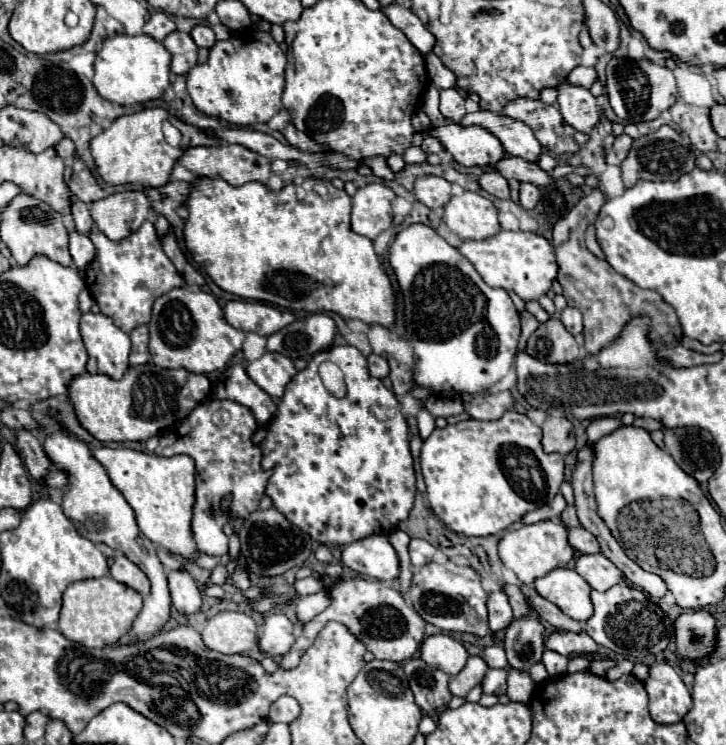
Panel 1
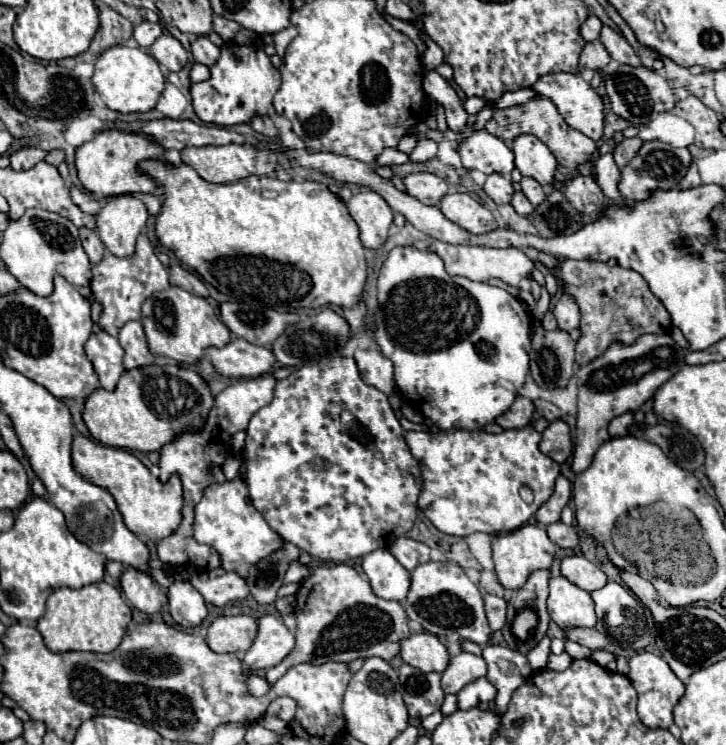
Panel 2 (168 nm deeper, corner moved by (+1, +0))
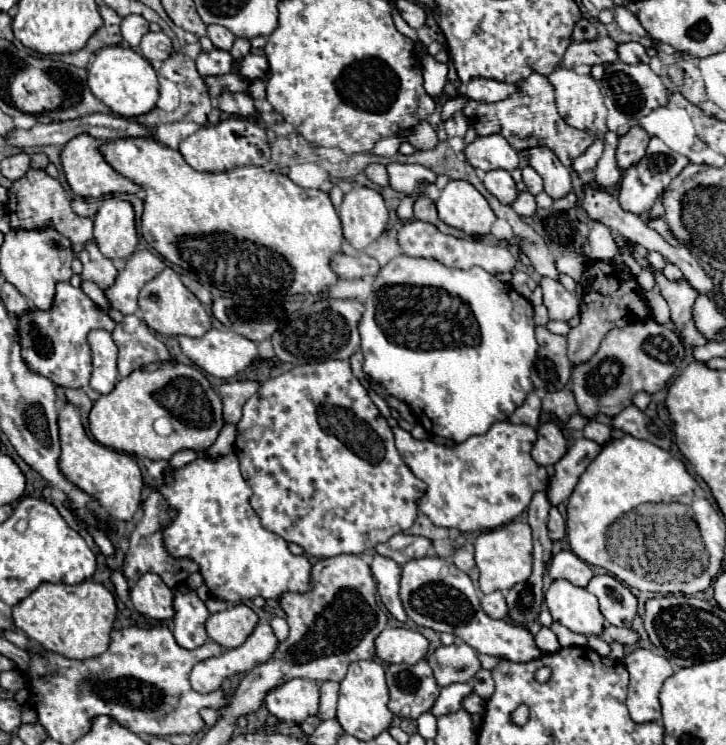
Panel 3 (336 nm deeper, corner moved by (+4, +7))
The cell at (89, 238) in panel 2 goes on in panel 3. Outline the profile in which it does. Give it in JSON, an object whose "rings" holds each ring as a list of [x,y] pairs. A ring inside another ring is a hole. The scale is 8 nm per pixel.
{"rings":[[[93,240],[85,244],[85,248],[77,254],[77,258],[83,262],[81,278],[97,282],[99,288],[109,286],[109,282],[113,282],[113,278],[117,276],[117,268],[113,266],[113,262],[109,258],[105,258],[101,254],[101,250],[97,248],[97,244]]]}

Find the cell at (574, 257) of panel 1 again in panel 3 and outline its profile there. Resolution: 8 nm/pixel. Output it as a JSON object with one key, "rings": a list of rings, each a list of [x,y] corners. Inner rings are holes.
{"rings":[[[593,260],[583,268],[583,280],[577,284],[581,292],[581,322],[567,334],[569,340],[569,360],[573,364],[589,360],[603,336],[613,328],[625,328],[631,322],[645,322],[651,318],[651,308],[643,296],[643,288],[637,284],[635,276],[615,266],[613,262]]]}

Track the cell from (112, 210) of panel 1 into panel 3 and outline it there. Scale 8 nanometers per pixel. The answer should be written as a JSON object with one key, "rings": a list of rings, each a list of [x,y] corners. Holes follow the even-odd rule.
{"rings":[[[105,198],[93,219],[93,239],[107,258],[125,260],[135,252],[137,226],[131,202]]]}

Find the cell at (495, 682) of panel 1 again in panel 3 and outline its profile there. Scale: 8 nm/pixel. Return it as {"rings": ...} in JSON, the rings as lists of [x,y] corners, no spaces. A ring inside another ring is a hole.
{"rings":[[[459,682],[459,684],[453,684],[453,686],[445,686],[445,688],[441,688],[441,696],[433,704],[433,710],[431,712],[437,718],[443,716],[443,714],[457,712],[457,710],[461,710],[461,704],[463,704],[463,700],[469,694],[473,694],[473,686],[467,684],[467,682]]]}

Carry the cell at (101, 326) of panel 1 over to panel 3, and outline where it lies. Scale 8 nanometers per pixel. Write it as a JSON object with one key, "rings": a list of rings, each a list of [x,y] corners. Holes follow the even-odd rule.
{"rings":[[[91,330],[89,332],[89,346],[93,354],[93,374],[91,374],[91,388],[99,394],[107,394],[113,390],[115,382],[119,380],[117,372],[117,346],[107,330]]]}

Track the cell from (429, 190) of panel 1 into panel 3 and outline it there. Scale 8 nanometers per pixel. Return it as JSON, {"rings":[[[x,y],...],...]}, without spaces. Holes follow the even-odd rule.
{"rings":[[[389,164],[389,184],[393,190],[413,194],[437,180],[437,174],[421,164]]]}

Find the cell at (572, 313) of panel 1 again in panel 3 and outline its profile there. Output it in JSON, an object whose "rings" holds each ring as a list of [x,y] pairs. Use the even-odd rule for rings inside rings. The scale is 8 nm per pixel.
{"rings":[[[543,278],[541,288],[543,304],[547,306],[551,320],[571,320],[579,314],[579,298],[573,292],[565,290],[559,280]]]}

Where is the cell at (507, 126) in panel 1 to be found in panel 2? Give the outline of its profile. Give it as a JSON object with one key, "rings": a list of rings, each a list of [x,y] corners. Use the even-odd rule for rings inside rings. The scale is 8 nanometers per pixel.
{"rings":[[[520,135],[514,139],[512,151],[516,157],[516,167],[522,175],[536,179],[540,185],[554,183],[558,161],[540,139],[536,139],[534,135]]]}

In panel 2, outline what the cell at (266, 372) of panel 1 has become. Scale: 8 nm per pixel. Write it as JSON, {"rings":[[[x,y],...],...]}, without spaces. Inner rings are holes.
{"rings":[[[240,337],[232,339],[226,347],[208,347],[206,355],[222,377],[254,379],[272,371],[276,357],[270,349],[252,345]]]}

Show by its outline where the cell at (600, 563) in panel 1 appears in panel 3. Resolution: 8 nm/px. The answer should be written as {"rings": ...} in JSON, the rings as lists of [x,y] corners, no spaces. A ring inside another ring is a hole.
{"rings":[[[563,550],[563,552],[559,552],[559,554],[555,554],[551,558],[549,576],[553,580],[565,578],[565,580],[569,580],[575,586],[587,586],[589,580],[593,578],[593,570],[577,554]]]}

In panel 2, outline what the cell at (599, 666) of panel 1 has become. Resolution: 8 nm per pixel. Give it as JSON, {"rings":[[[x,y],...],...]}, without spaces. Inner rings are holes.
{"rings":[[[648,651],[634,655],[628,661],[628,665],[630,665],[628,679],[632,681],[634,689],[638,691],[638,717],[640,717],[640,721],[650,729],[656,729],[656,727],[668,729],[674,723],[672,709],[678,703],[678,699],[684,695],[684,683],[672,673],[670,665],[660,655],[654,655]]]}

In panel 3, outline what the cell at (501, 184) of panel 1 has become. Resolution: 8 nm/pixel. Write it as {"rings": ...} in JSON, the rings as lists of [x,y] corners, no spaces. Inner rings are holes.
{"rings":[[[489,170],[483,178],[483,184],[501,204],[511,204],[517,198],[515,182],[507,170]]]}

